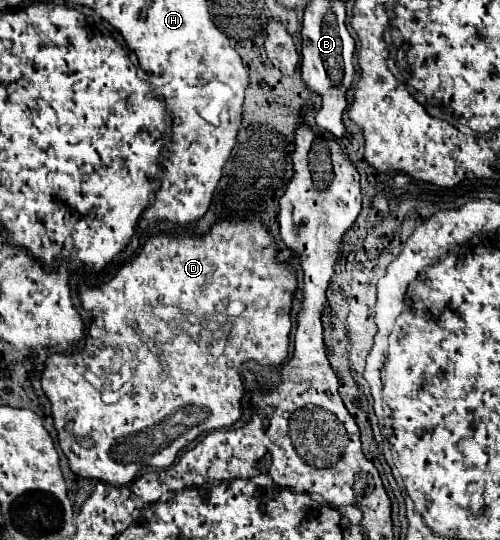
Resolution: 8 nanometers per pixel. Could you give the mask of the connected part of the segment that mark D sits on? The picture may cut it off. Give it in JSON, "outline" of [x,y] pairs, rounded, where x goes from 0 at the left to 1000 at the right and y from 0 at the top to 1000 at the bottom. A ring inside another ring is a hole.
{"outline":[[[514,404],[494,407],[494,411],[434,411],[410,437],[374,437],[374,441],[330,437],[330,433],[302,437],[290,448],[282,470],[266,485],[258,485],[250,496],[242,496],[226,511],[222,522],[214,522],[198,533],[162,530],[162,544],[158,544],[162,563],[182,589],[168,648],[154,648],[150,656],[98,659],[90,685],[86,685],[86,700],[82,700],[86,722],[90,722],[94,737],[102,741],[102,770],[110,778],[110,793],[118,804],[118,826],[130,837],[130,844],[138,848],[138,867],[154,881],[198,885],[222,900],[250,900],[286,867],[342,863],[350,856],[354,841],[366,830],[374,830],[402,800],[454,793],[466,781],[474,781],[482,770],[482,737],[486,737],[486,700],[478,696],[482,674],[490,674],[498,667],[514,667],[518,674],[558,678],[574,663],[578,615],[582,615],[578,581],[582,581],[582,556],[586,556],[590,533],[594,533],[594,511],[590,511],[586,496],[550,481],[550,448],[538,437],[534,422]],[[174,807],[186,815],[182,830],[166,830],[158,822],[158,811],[174,811]]]}

